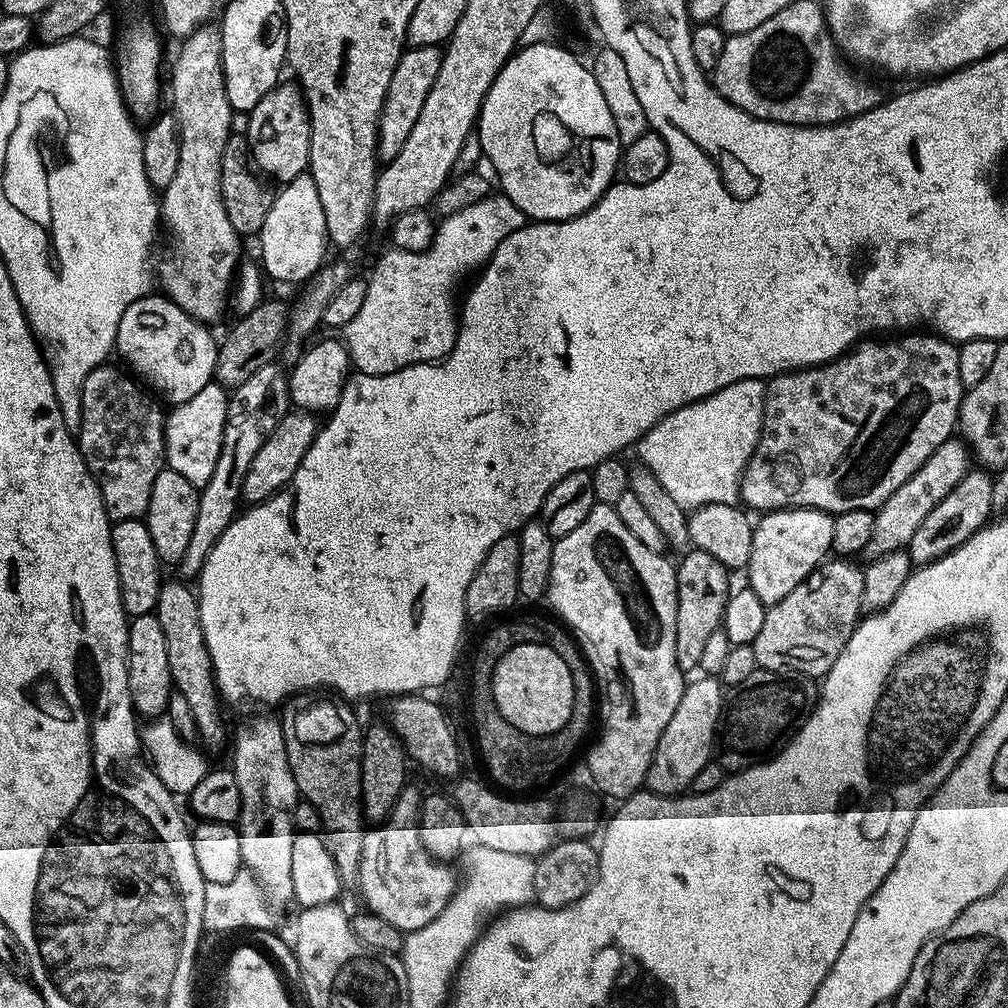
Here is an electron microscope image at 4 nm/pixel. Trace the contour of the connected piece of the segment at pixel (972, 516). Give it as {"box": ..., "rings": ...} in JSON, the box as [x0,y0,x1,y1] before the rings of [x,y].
{"box":[908,470,996,565],"rings":[[[980,470],[968,471],[962,482],[958,482],[958,486],[954,486],[954,490],[950,490],[950,494],[946,494],[946,498],[942,498],[942,502],[938,502],[938,506],[934,506],[930,514],[926,514],[922,526],[914,530],[914,538],[908,548],[913,565],[933,564],[935,560],[950,555],[956,548],[969,543],[973,539],[971,536],[984,523],[989,523],[988,515],[991,514],[992,503],[996,500],[996,488],[990,477],[983,476],[988,474],[976,471]]]}

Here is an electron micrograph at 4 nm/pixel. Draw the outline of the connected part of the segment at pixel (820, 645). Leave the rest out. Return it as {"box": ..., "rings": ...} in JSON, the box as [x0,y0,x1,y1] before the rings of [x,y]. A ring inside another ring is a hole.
{"box":[751,558,864,678],"rings":[[[848,558],[829,559],[808,575],[803,584],[790,590],[790,594],[786,594],[786,598],[782,598],[768,608],[766,622],[762,622],[762,631],[758,634],[755,643],[751,645],[757,669],[766,672],[789,671],[805,678],[827,677],[836,659],[844,652],[844,647],[848,639],[852,637],[852,632],[862,620],[864,573],[852,564],[855,563]]]}

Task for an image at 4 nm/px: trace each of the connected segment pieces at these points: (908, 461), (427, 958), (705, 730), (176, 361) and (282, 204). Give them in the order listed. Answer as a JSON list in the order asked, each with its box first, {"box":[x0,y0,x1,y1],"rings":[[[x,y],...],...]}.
[{"box":[740,334,966,514],"rings":[[[900,334],[897,340],[884,340],[888,338],[864,338],[859,341],[851,350],[844,353],[842,356],[836,357],[835,360],[830,360],[826,364],[813,364],[811,368],[797,368],[780,373],[778,376],[771,377],[767,381],[764,389],[764,428],[760,432],[760,441],[754,450],[754,454],[748,459],[748,464],[744,468],[744,477],[740,480],[740,500],[750,507],[757,508],[757,513],[767,514],[777,511],[781,508],[817,508],[829,514],[845,512],[846,510],[875,510],[881,504],[886,502],[886,498],[890,498],[890,494],[894,494],[894,490],[898,490],[898,486],[902,486],[902,482],[909,480],[913,474],[926,462],[926,458],[930,458],[930,454],[934,454],[934,450],[938,450],[938,446],[942,446],[942,442],[953,439],[954,433],[958,428],[960,418],[960,401],[964,398],[966,391],[962,378],[959,374],[958,356],[960,349],[953,341],[939,335],[931,334],[932,336],[912,336],[916,334]]]},{"box":[398,844,536,985],"rings":[[[476,844],[469,847],[463,853],[464,876],[459,881],[458,887],[448,899],[448,905],[426,926],[418,930],[407,933],[404,937],[404,948],[398,953],[398,959],[404,963],[406,970],[406,985],[412,980],[422,980],[422,982],[436,982],[438,978],[446,981],[449,985],[453,983],[456,969],[459,968],[461,960],[464,959],[465,952],[468,951],[474,937],[477,935],[478,927],[472,919],[479,914],[480,908],[496,908],[499,904],[503,906],[524,906],[533,899],[534,896],[534,870],[536,869],[536,860],[526,854],[509,854],[506,850],[490,850],[484,844]]]},{"box":[646,678,726,798],"rings":[[[700,678],[687,685],[682,694],[682,702],[678,702],[678,710],[674,710],[674,718],[670,718],[670,726],[662,734],[648,771],[646,788],[657,796],[669,798],[679,797],[691,789],[698,770],[706,766],[714,756],[714,741],[718,736],[718,725],[726,707],[726,692],[721,681],[716,678]]]},{"box":[115,296,218,405],"rings":[[[143,296],[122,314],[115,351],[124,355],[123,363],[137,377],[144,376],[143,383],[149,389],[164,392],[165,398],[177,405],[213,383],[218,340],[204,329],[207,327],[201,321],[195,320],[189,312],[183,312],[174,301],[160,296]]]},{"box":[258,171,330,276],"rings":[[[306,171],[298,178],[287,181],[279,193],[273,195],[272,205],[266,214],[266,222],[262,222],[262,230],[258,233],[260,240],[260,256],[268,260],[268,268],[276,272],[281,268],[284,272],[293,272],[296,276],[308,276],[320,271],[325,263],[324,251],[330,248],[326,214],[322,210],[322,198],[318,198],[318,186],[314,182],[311,172]]]}]

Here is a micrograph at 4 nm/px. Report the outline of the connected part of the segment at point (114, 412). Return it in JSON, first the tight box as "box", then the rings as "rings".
{"box":[78,362,166,520],"rings":[[[108,362],[101,364],[84,380],[78,443],[86,466],[100,487],[109,520],[139,520],[148,511],[154,478],[158,478],[166,464],[166,412],[152,401],[153,393],[147,387],[137,383],[123,367],[111,368],[110,365]]]}

